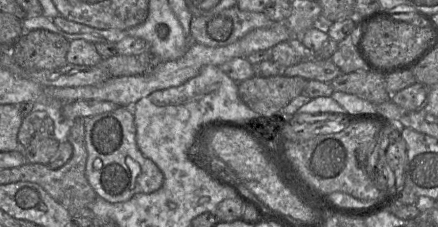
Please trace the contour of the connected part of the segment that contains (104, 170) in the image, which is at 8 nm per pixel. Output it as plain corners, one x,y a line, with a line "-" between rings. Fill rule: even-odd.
117,107
114,111
84,120
87,150
85,176
98,197
110,203
119,203
135,194
148,194
161,188
163,173
137,146
132,108

